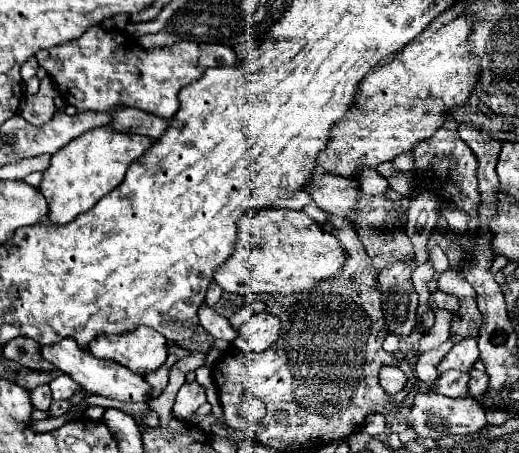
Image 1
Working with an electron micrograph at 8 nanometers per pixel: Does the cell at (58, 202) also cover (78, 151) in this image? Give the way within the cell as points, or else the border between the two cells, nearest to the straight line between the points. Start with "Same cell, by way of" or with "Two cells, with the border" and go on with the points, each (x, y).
Same cell, by way of (62, 184), (68, 174)

